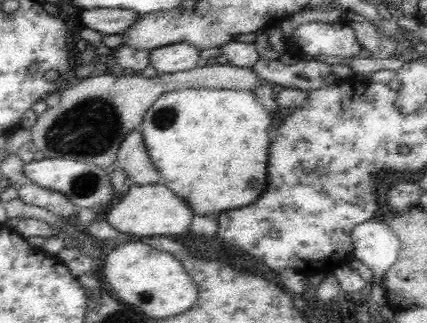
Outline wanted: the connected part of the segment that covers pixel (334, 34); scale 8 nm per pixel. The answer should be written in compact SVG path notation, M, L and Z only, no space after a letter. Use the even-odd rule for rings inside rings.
M322 21L300 25L287 40L290 53L296 56L339 56L350 58L363 48L348 21Z

